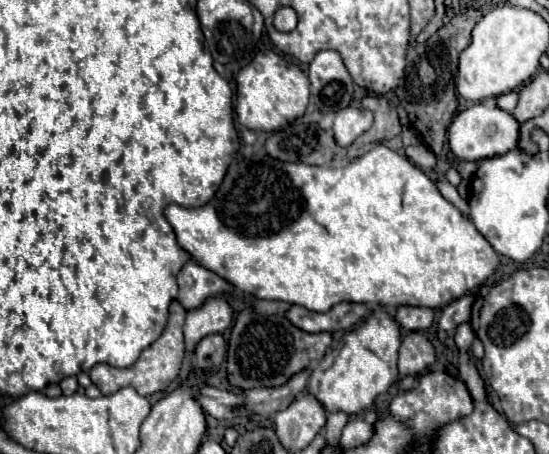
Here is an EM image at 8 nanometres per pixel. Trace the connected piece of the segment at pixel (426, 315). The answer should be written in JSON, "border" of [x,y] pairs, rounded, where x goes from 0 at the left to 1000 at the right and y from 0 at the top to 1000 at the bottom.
{"border":[[[729,674],[721,683],[721,709],[743,731],[765,731],[787,718],[791,687],[783,678],[754,678],[754,674]]]}

